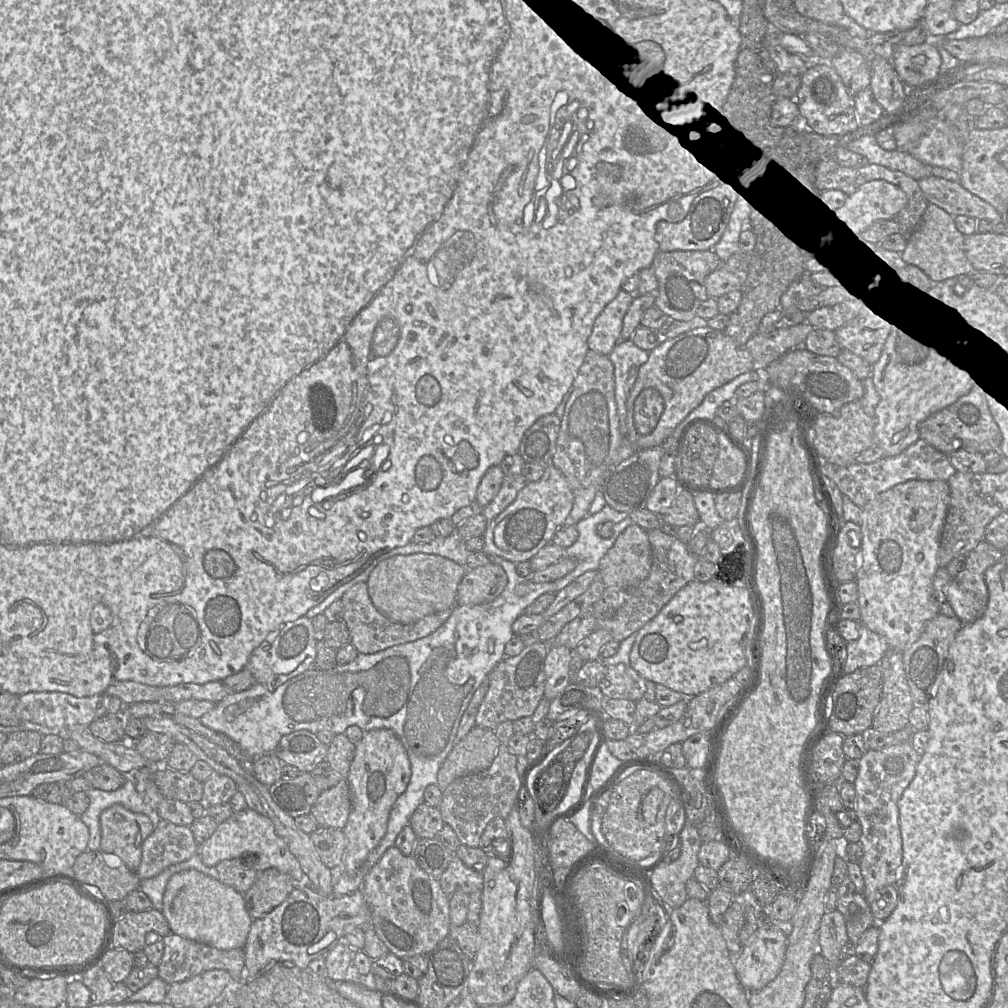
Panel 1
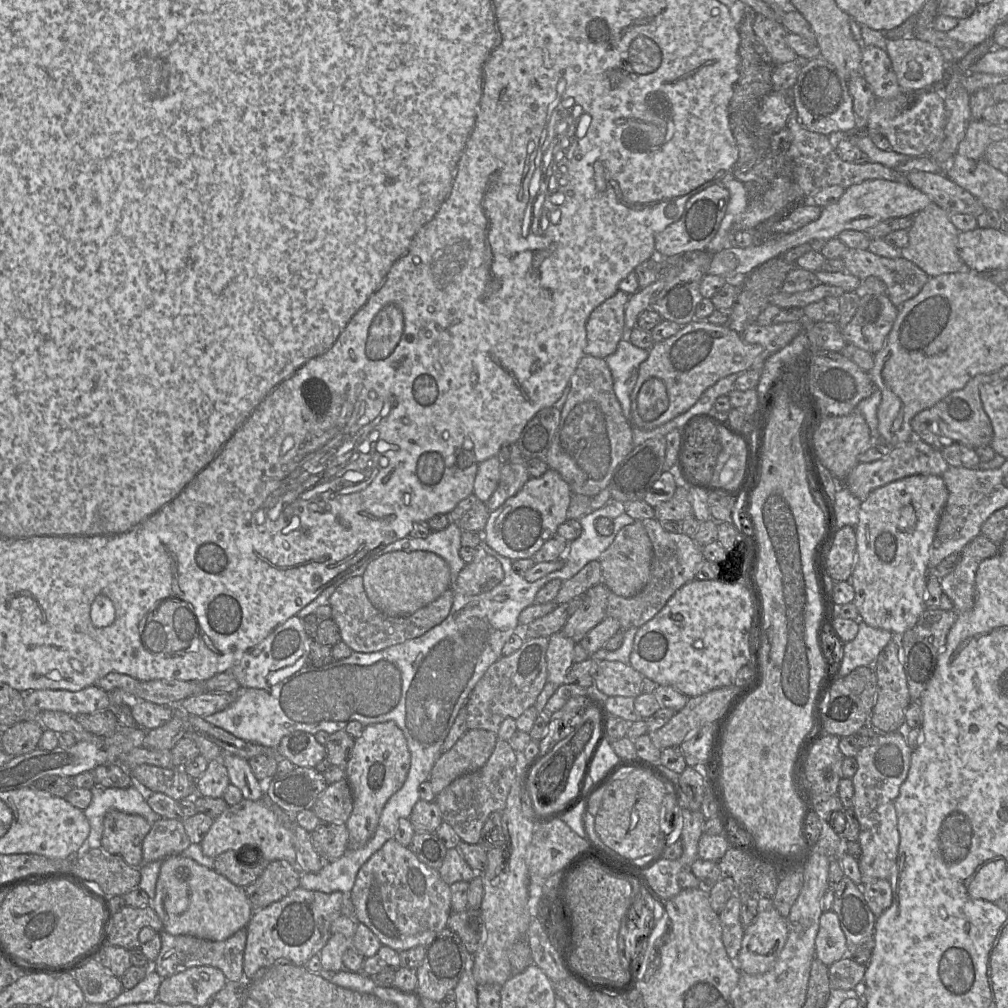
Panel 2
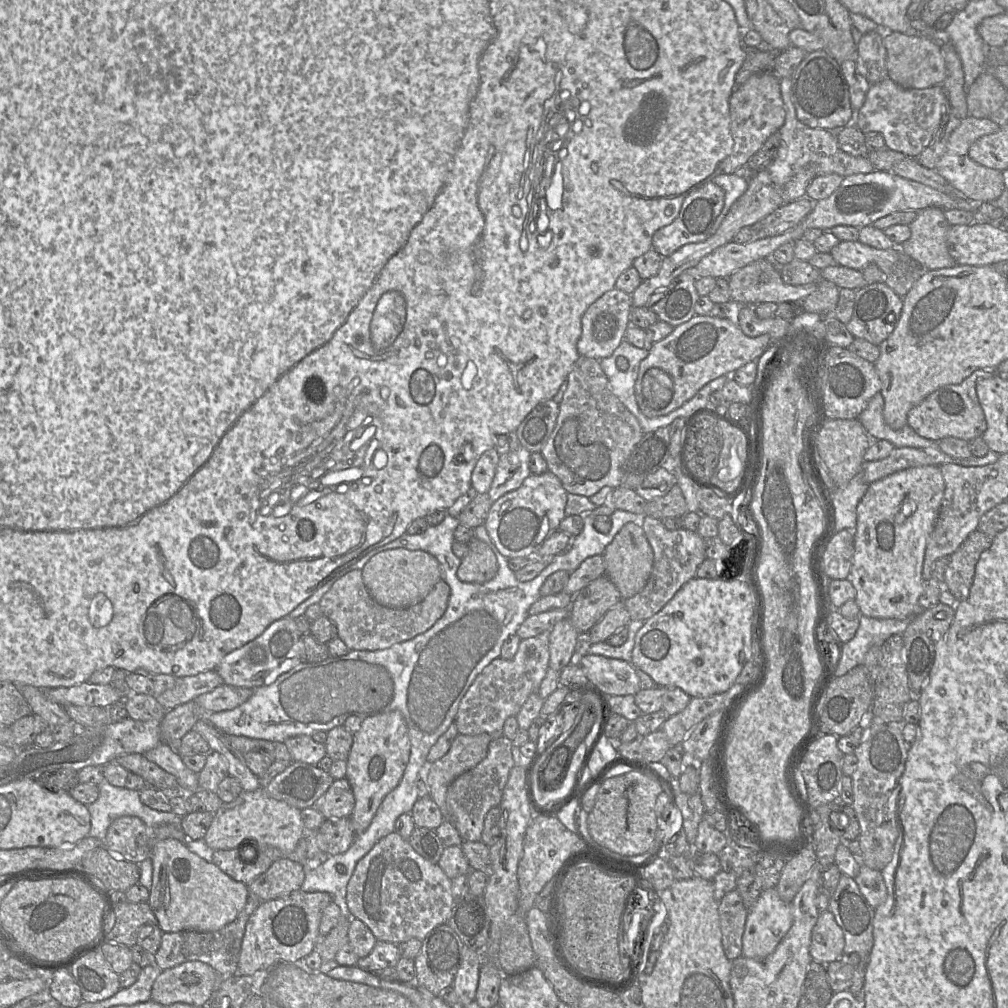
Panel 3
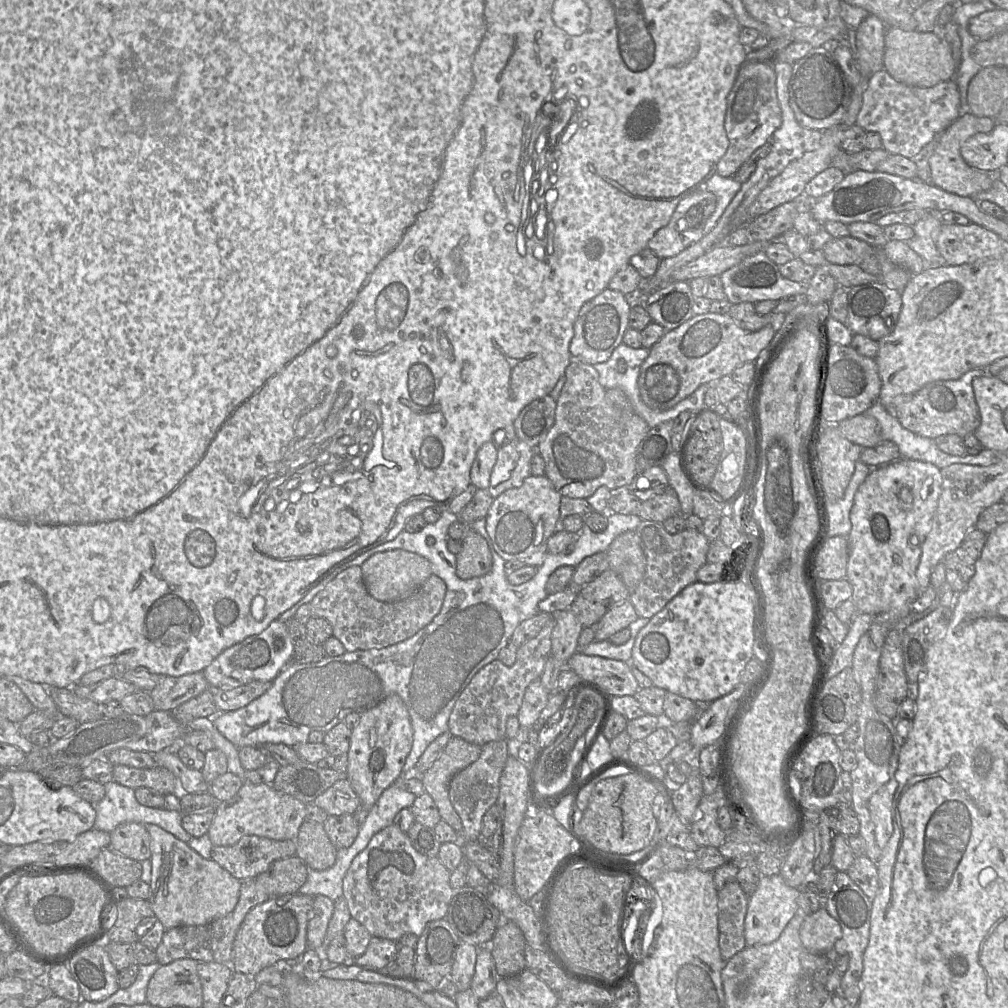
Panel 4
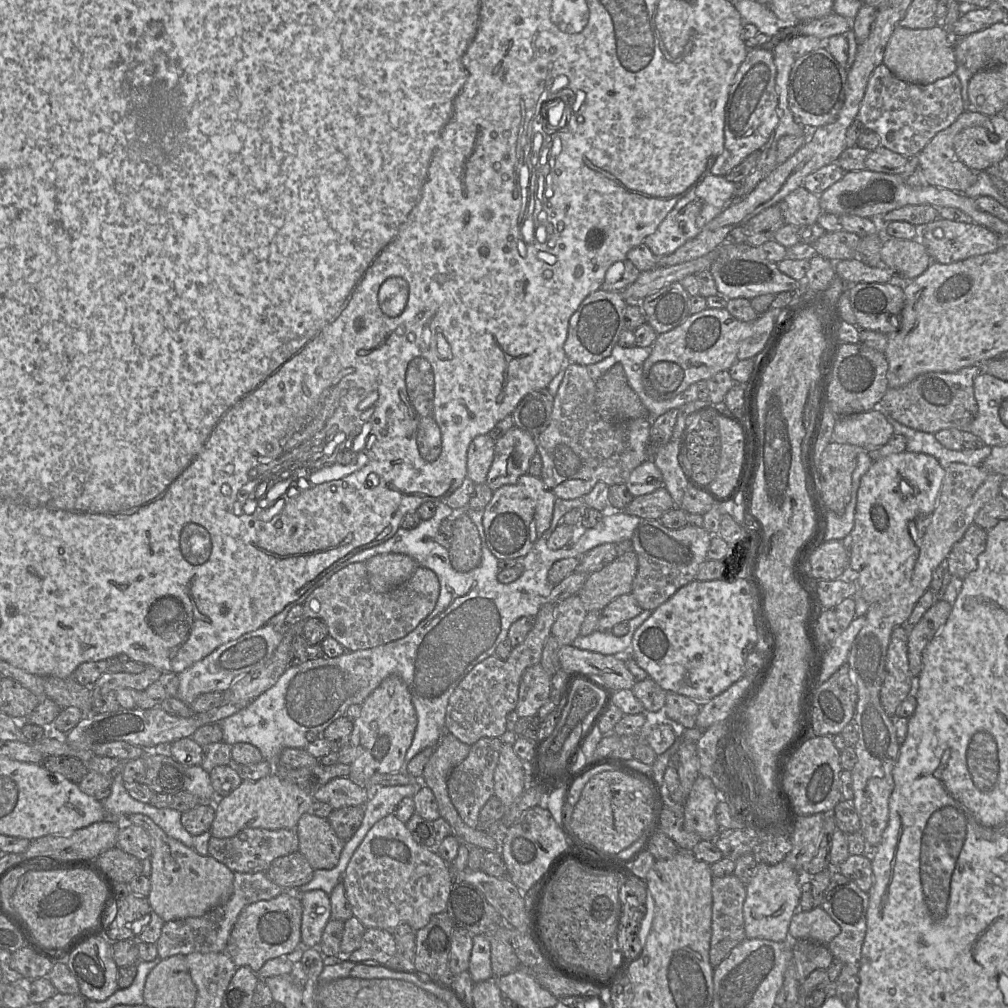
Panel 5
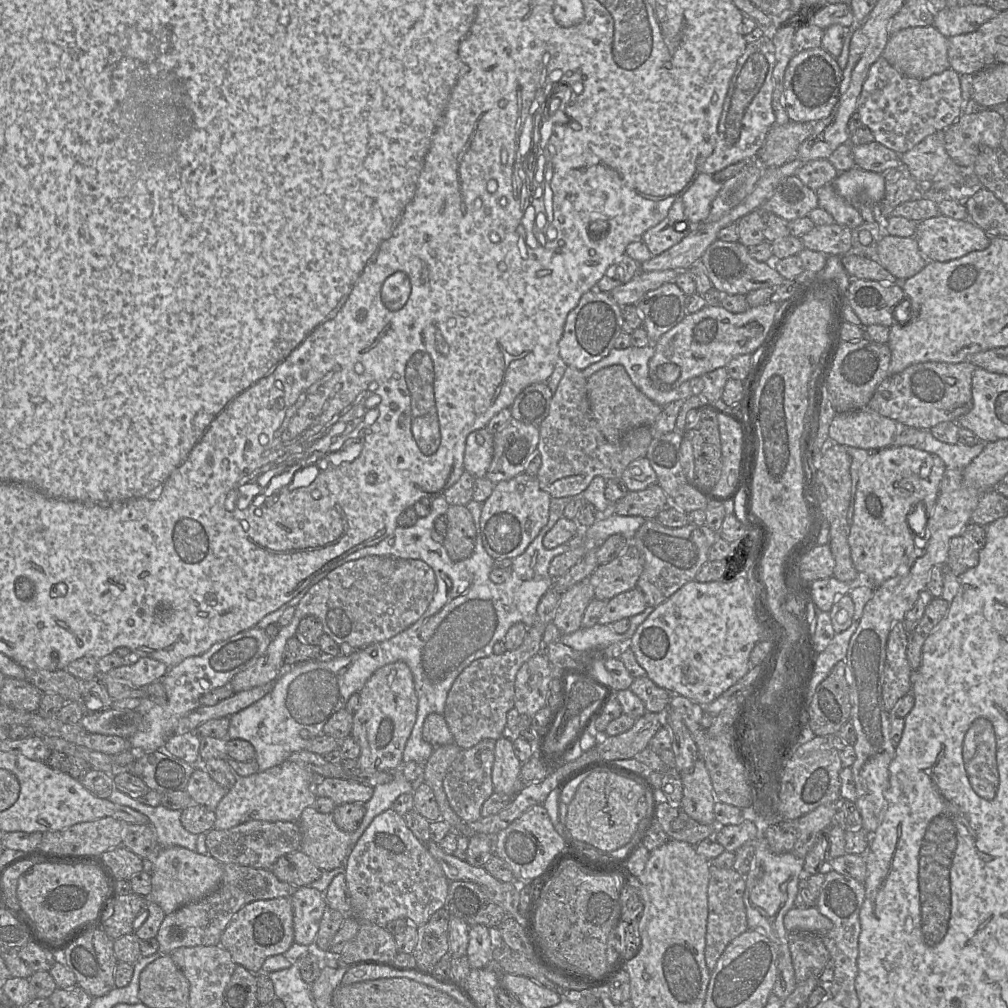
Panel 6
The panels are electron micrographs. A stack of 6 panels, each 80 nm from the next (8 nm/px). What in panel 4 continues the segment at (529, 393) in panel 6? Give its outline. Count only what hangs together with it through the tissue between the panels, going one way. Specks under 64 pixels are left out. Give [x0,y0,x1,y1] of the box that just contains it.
[513,395,556,451]

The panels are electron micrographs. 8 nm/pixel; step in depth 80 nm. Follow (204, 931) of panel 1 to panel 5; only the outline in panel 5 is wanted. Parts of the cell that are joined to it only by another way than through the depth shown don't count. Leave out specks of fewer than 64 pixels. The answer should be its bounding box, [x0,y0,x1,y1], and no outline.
[123,814,234,922]

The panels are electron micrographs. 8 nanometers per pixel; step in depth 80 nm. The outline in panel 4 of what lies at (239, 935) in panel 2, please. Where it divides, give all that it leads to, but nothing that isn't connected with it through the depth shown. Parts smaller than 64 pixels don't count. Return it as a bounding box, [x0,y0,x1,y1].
[155,880,270,966]

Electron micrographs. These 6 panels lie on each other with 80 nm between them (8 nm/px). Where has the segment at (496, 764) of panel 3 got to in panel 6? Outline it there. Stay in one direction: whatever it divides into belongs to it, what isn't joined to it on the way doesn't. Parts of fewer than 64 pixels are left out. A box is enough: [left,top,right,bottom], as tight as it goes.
[443,739,495,822]

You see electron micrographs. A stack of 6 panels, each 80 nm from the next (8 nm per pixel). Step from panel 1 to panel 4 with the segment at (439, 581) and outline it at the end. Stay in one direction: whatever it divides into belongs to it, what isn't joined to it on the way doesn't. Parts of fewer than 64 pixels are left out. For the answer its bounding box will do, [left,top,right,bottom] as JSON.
[361,549,433,602]

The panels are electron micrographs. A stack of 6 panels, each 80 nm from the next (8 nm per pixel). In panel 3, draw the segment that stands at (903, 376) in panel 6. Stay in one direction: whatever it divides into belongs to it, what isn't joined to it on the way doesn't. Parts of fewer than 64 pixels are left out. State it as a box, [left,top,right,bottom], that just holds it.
[907,368,996,442]

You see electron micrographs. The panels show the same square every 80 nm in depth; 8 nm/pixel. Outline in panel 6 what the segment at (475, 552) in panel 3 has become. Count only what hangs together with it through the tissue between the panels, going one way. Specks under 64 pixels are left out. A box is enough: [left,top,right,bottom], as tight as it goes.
[443,505,476,561]

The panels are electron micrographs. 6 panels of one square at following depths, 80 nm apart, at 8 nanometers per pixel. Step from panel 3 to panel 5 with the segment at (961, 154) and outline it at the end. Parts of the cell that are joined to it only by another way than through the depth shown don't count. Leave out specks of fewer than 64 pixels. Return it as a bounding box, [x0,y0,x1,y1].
[917,112,994,192]

